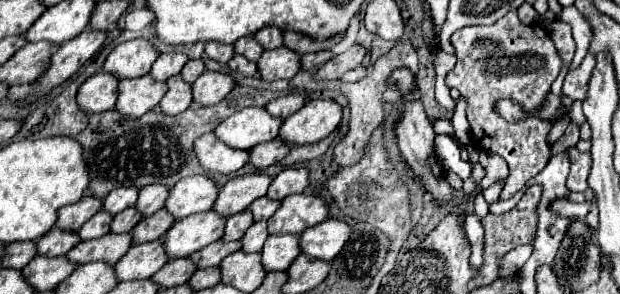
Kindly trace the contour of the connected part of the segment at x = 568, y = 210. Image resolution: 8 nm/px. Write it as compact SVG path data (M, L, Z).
M588 188L585 192L587 200L584 203L572 203L566 199L558 199L551 203L550 209L564 217L577 216L581 219L585 219L590 211L590 204L593 198L593 191Z

